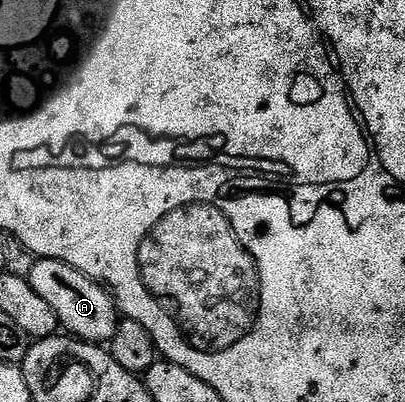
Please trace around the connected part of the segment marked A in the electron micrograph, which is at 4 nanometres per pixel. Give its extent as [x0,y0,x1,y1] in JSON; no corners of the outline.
[29,259,120,344]

